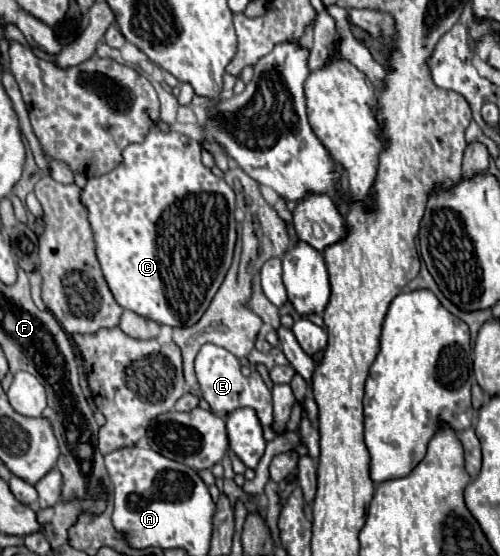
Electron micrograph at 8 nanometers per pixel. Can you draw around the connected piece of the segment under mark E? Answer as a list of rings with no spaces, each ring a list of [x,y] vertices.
[[[203,345],[195,357],[195,373],[201,385],[201,397],[211,405],[213,413],[221,413],[221,411],[231,413],[241,407],[251,407],[257,413],[263,427],[273,425],[273,403],[271,403],[269,387],[263,383],[261,375],[255,369],[251,371],[249,377],[243,377],[239,359],[235,355],[231,355],[229,351],[217,345]]]

